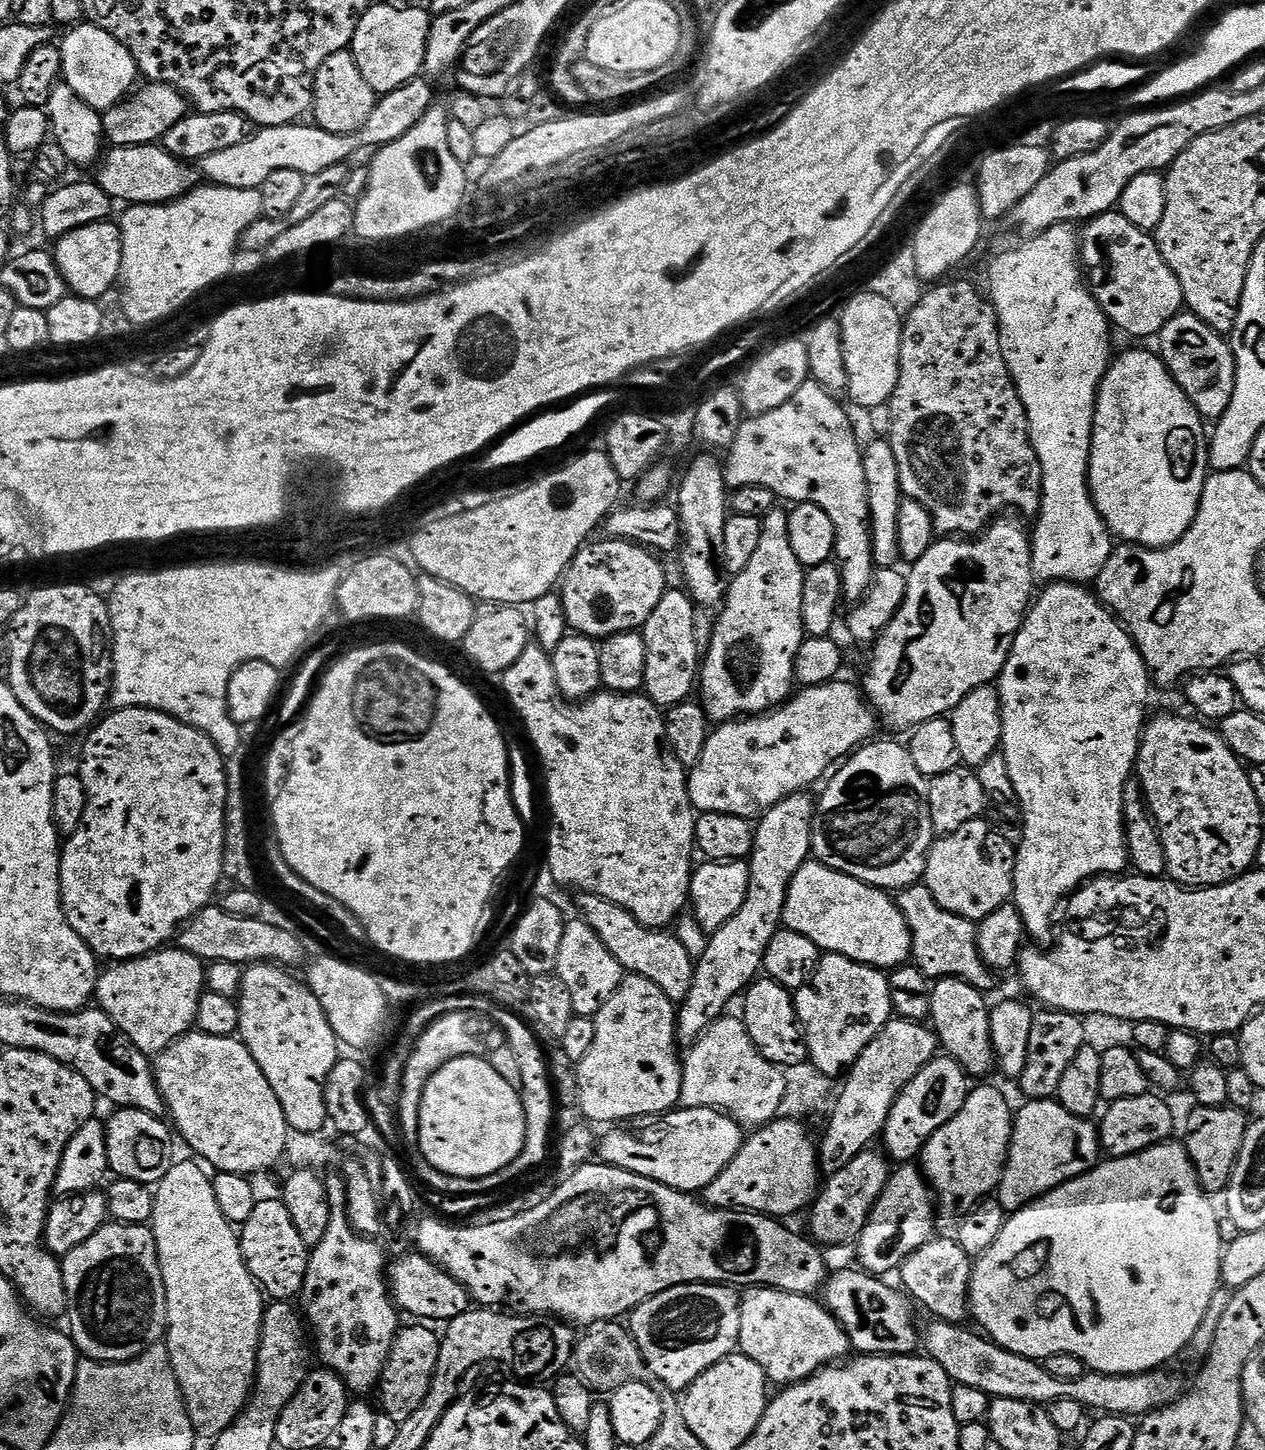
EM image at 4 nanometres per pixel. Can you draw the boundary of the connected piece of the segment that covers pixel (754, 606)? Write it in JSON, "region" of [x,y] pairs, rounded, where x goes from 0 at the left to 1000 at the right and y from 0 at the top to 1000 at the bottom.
{"region":[[[619,350],[611,350],[602,359],[602,371],[599,371],[599,379],[593,385],[590,393],[581,395],[575,403],[568,423],[563,431],[563,438],[558,442],[558,449],[555,452],[555,460],[552,464],[552,480],[557,486],[560,497],[575,498],[583,495],[591,495],[616,488],[627,479],[628,454],[631,446],[636,440],[634,429],[634,401],[636,391],[628,385],[625,377],[625,363],[623,353]]]}

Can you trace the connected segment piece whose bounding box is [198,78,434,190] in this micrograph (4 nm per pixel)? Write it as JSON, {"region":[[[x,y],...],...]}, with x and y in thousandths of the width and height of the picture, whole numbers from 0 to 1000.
{"region":[[[330,54],[315,59],[315,62],[303,64],[298,68],[292,81],[289,83],[289,87],[286,87],[282,91],[277,91],[276,94],[261,92],[246,85],[240,86],[241,84],[206,88],[203,94],[202,92],[198,92],[191,98],[188,98],[188,101],[182,101],[182,103],[172,103],[172,106],[166,106],[162,110],[157,111],[157,116],[160,123],[161,121],[164,123],[162,125],[165,128],[188,131],[205,130],[217,117],[236,117],[243,123],[261,114],[277,111],[277,108],[287,102],[300,103],[318,95],[318,92],[323,91],[342,72],[341,59],[335,54]]]}

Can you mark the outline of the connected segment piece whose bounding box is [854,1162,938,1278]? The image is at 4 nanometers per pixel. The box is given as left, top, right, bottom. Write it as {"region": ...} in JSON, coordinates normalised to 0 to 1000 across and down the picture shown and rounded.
{"region":[[[721,801],[712,802],[709,806],[711,806],[703,810],[679,855],[675,858],[680,866],[679,874],[696,881],[701,881],[701,877],[708,878],[717,866],[738,854],[737,846],[742,840],[738,823],[730,813],[730,808]]]}

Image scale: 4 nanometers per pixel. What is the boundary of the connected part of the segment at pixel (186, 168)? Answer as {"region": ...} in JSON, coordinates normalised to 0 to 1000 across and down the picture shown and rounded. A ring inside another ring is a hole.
{"region":[[[126,99],[110,99],[99,102],[86,101],[84,107],[78,111],[76,117],[74,124],[78,127],[79,130],[85,135],[88,135],[89,139],[99,138],[97,140],[101,142],[134,141],[135,138],[142,138],[148,135],[157,127],[156,117],[151,112],[135,108]]]}

